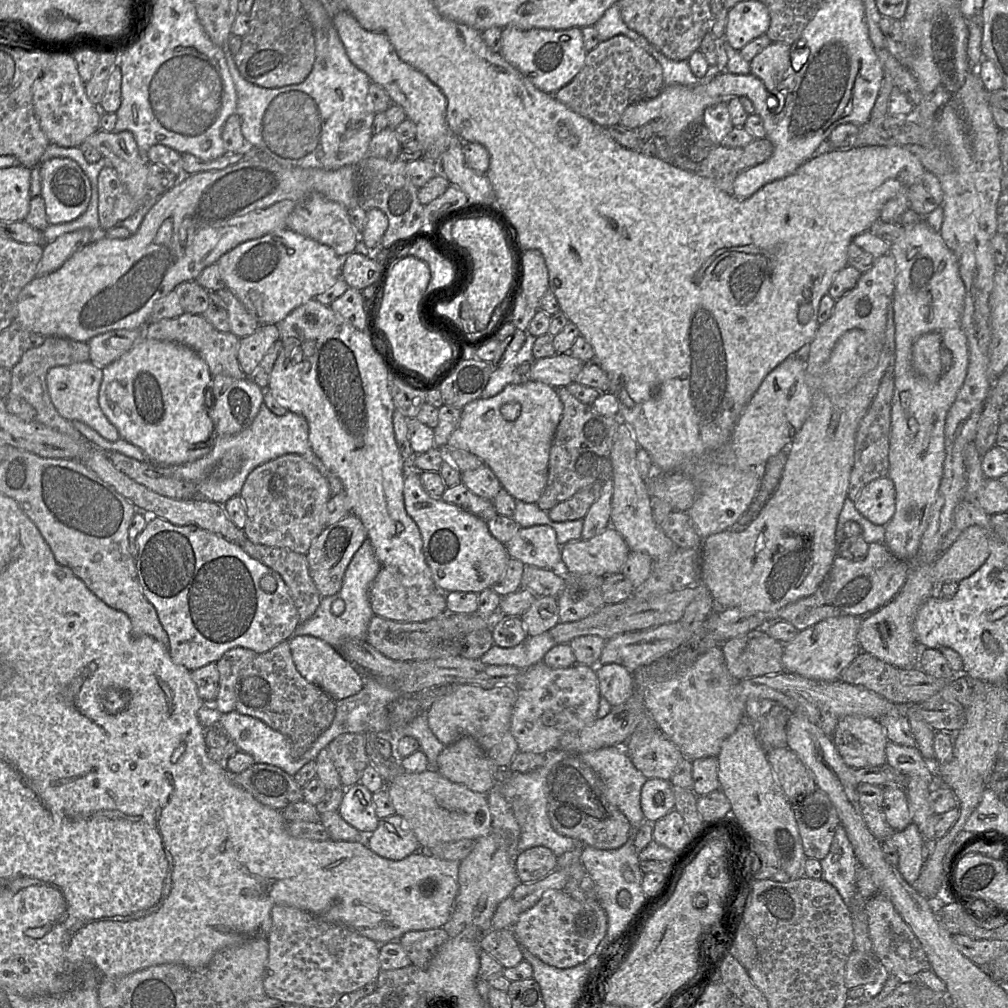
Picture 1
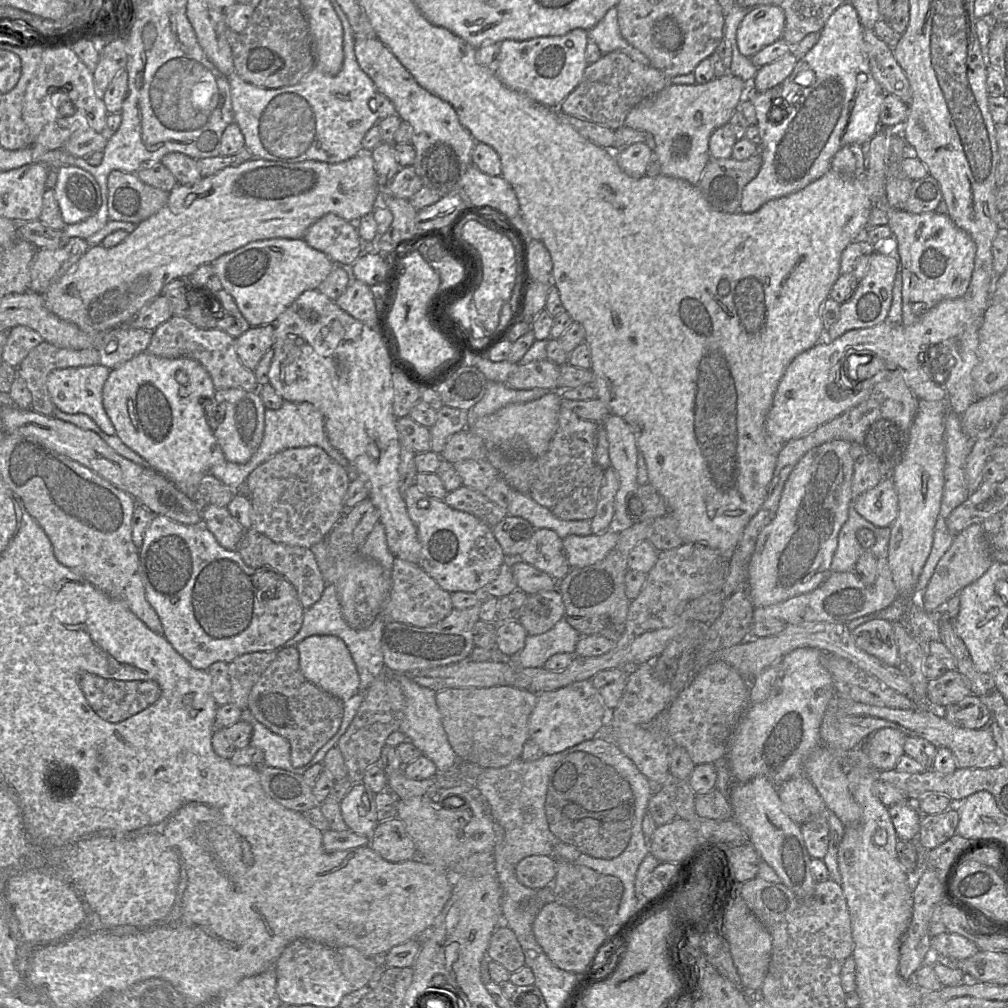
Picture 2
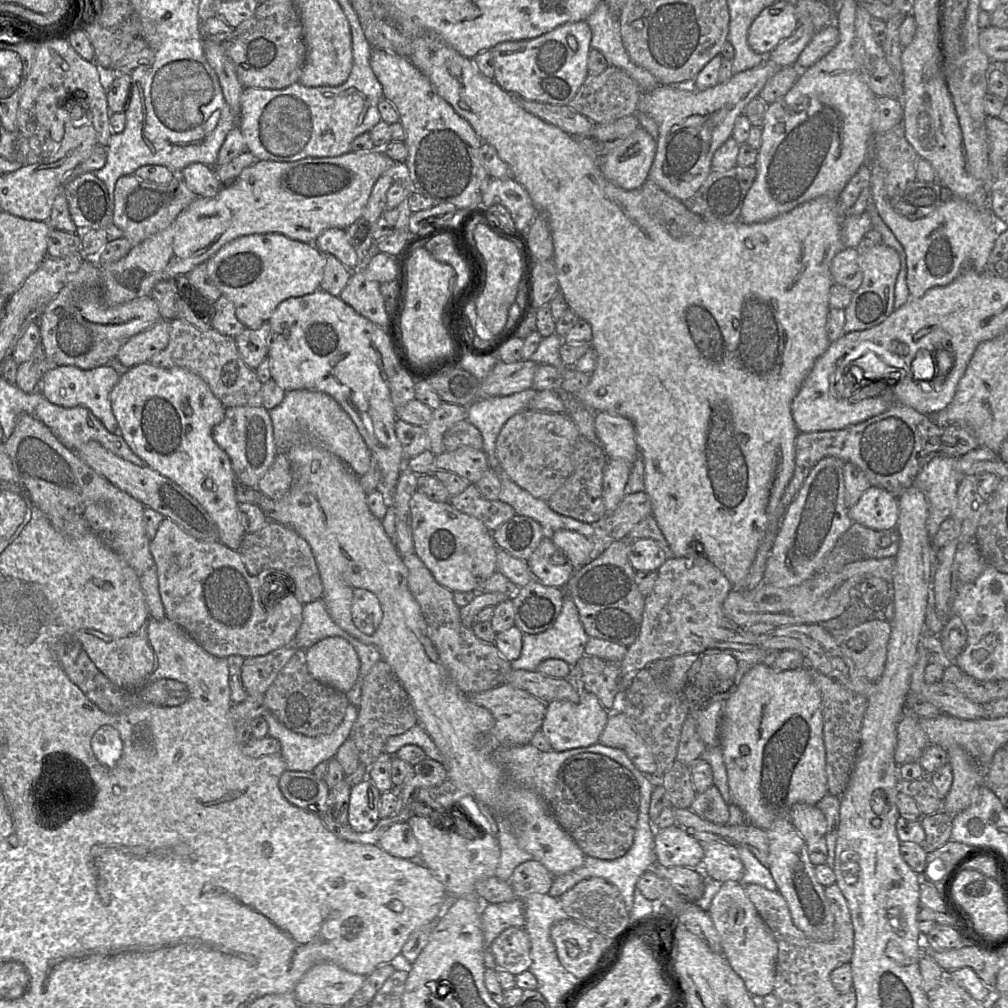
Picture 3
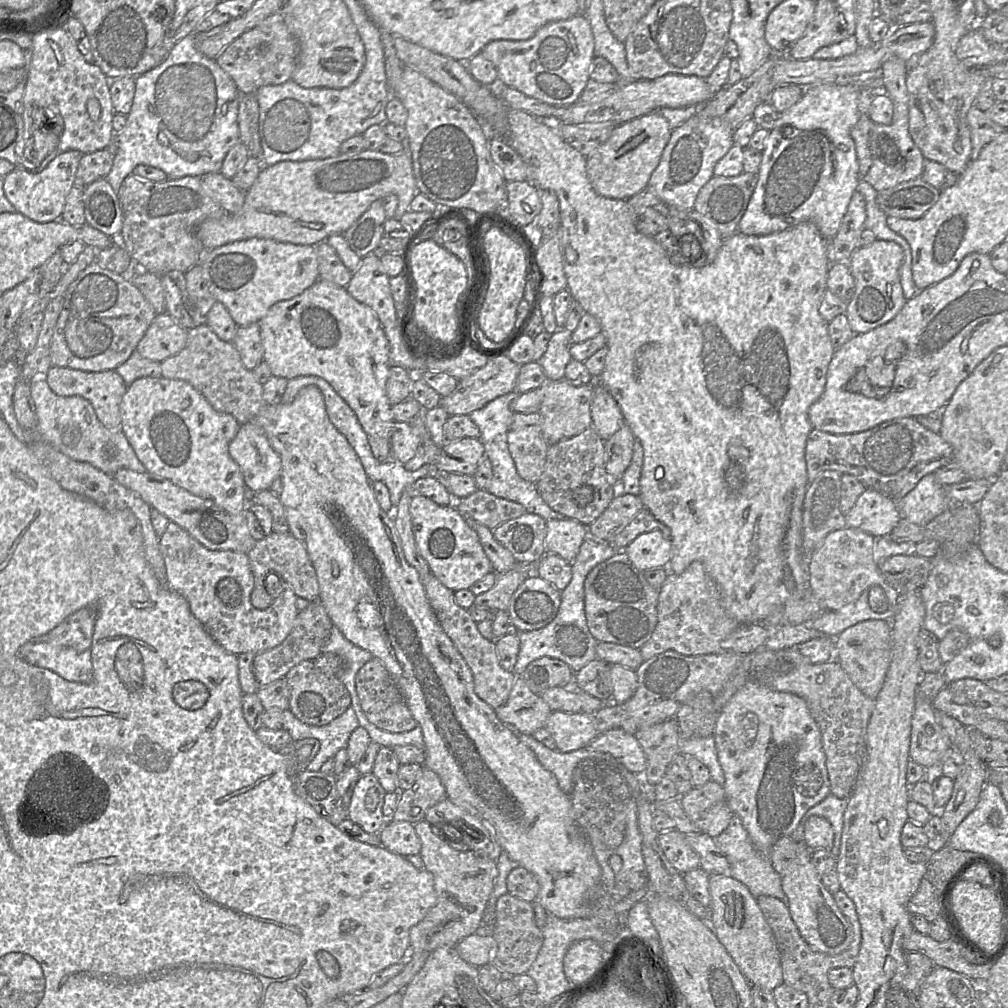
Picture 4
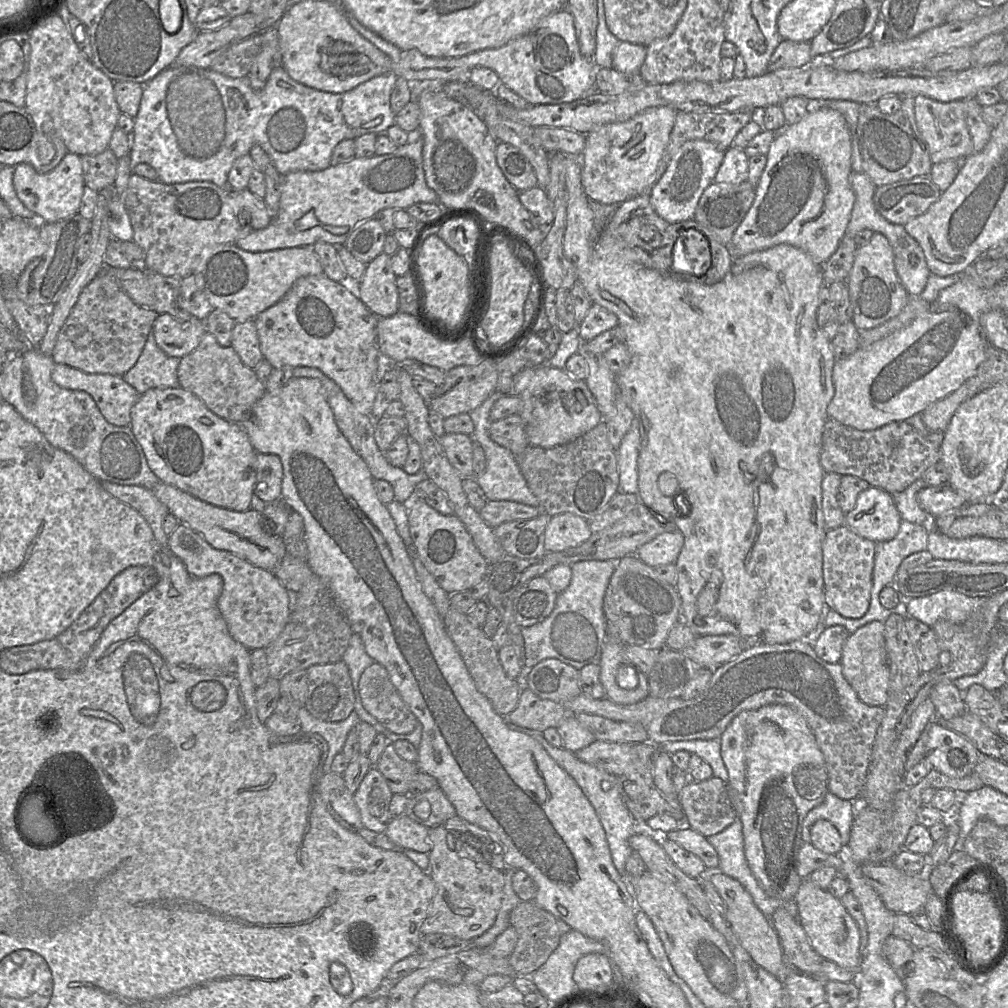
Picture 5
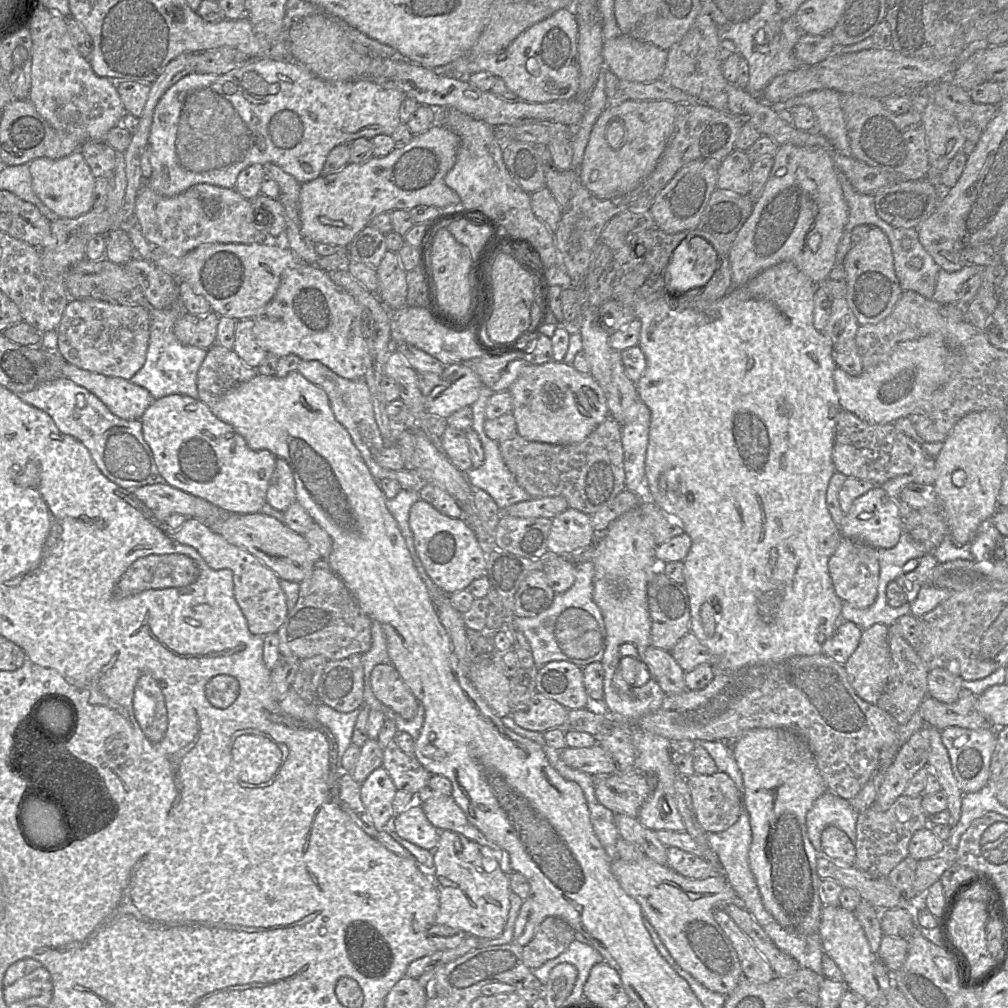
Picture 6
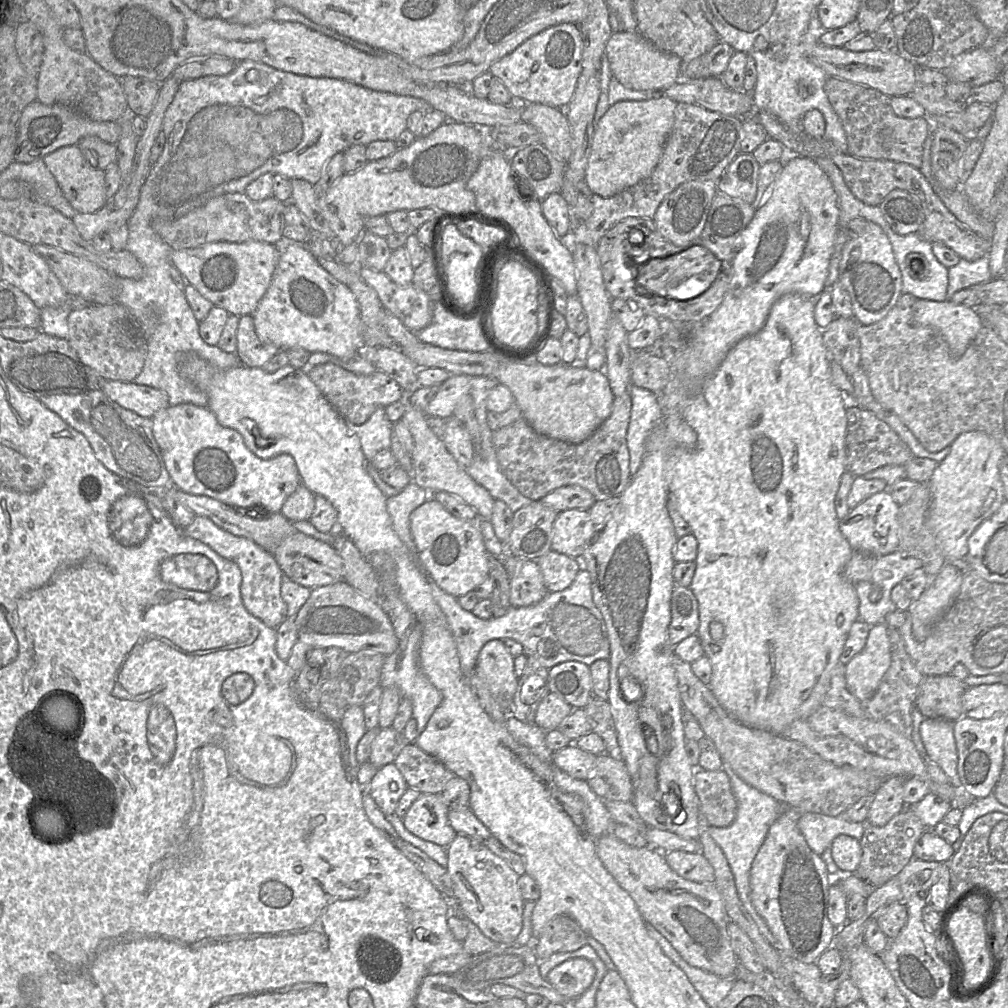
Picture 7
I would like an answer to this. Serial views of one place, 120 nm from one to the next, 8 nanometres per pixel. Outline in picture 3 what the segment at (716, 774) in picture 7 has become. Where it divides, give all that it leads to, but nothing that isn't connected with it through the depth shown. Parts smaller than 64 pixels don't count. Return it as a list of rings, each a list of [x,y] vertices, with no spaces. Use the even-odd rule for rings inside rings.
[[[714,785],[702,793],[696,793],[689,809],[700,818],[715,824],[727,824],[729,819],[728,804]]]

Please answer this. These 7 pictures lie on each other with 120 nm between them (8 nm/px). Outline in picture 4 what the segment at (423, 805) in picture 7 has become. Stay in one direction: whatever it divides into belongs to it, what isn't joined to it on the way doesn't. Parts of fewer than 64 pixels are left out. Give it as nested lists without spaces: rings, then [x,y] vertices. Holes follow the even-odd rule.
[[[391,821],[378,833],[381,845],[391,852],[406,855],[417,855],[421,850],[421,840],[414,825],[408,821]]]

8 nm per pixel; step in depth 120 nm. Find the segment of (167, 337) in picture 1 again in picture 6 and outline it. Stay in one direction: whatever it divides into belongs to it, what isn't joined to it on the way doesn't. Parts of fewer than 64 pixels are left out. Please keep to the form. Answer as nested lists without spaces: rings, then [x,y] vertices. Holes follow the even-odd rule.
[[[214,344],[207,349],[197,374],[198,400],[214,407],[224,394],[257,374],[257,370],[246,366],[233,349]]]

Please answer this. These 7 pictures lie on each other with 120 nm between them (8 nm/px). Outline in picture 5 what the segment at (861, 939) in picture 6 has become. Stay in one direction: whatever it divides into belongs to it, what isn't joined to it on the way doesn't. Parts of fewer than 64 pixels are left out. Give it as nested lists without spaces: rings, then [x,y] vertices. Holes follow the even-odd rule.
[[[808,878],[803,879],[793,901],[797,907],[797,919],[815,952],[824,960],[831,961],[852,973],[857,972],[862,962],[860,932],[841,901]]]

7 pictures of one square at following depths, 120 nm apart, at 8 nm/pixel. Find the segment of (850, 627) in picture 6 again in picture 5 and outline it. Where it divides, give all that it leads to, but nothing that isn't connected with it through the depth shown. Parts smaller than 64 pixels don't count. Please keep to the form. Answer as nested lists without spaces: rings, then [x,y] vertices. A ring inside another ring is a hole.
[[[834,625],[825,628],[819,635],[812,636],[811,641],[820,659],[828,663],[840,663],[843,646],[850,635],[844,626]]]

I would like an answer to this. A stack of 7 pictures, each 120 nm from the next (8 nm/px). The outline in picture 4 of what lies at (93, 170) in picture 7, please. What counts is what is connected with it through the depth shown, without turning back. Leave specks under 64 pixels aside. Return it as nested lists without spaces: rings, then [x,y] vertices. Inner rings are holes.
[[[78,150],[65,151],[38,172],[15,168],[3,177],[5,196],[18,213],[35,222],[46,223],[60,220],[66,197],[74,186],[75,175],[83,155]]]

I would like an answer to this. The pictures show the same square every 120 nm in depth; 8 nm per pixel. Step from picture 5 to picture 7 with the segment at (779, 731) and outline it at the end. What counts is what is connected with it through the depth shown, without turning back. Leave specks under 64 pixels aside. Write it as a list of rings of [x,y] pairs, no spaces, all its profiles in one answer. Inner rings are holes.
[[[787,807],[783,811],[783,813],[776,819],[776,821],[770,826],[767,835],[751,865],[750,889],[752,904],[756,911],[759,913],[759,915],[765,920],[771,933],[773,934],[777,942],[777,950],[782,950],[787,956],[795,958],[803,963],[812,964],[816,963],[820,955],[823,952],[825,952],[828,948],[830,948],[834,943],[836,928],[833,926],[833,924],[830,922],[828,918],[828,890],[831,883],[833,882],[833,877],[829,874],[821,856],[817,855],[811,850],[805,838],[799,831],[797,824],[799,818],[801,817],[801,814],[803,813],[798,812],[793,808]]]

